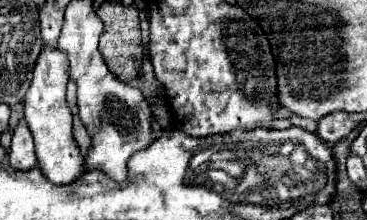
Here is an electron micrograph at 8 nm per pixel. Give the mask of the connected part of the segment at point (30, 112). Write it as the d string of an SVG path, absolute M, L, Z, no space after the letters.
M44 47L36 65L30 89L24 97L24 119L34 137L37 163L44 177L54 185L72 185L84 175L84 157L72 133L72 111L66 105L68 61L56 47Z

